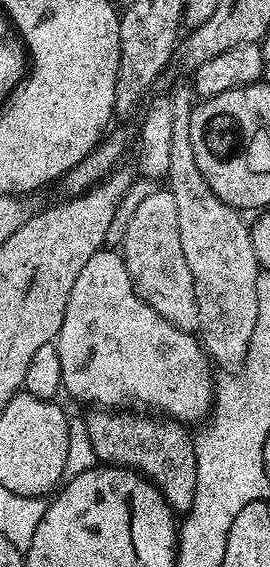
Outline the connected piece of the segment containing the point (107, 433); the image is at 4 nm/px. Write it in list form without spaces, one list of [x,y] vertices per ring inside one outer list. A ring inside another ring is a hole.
[[[93,410],[90,416],[84,417],[87,434],[91,434],[91,446],[95,446],[98,461],[105,466],[132,468],[141,473],[145,479],[157,487],[163,498],[177,514],[188,514],[195,502],[195,478],[197,463],[195,462],[195,440],[190,429],[178,420],[158,418],[153,414],[138,414],[133,410]]]

